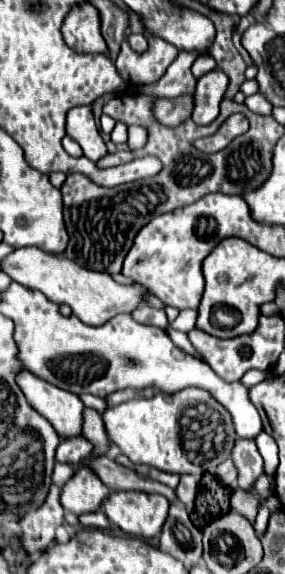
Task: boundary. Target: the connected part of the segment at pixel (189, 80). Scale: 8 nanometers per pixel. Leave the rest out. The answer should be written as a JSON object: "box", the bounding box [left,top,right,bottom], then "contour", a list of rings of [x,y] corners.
{"box":[140,53,202,97],"contour":[[[178,53],[174,63],[168,67],[168,73],[154,85],[146,85],[140,89],[142,95],[156,95],[156,97],[172,97],[170,93],[190,95],[194,97],[196,91],[196,77],[190,73],[190,65],[200,57],[202,53]]]}

